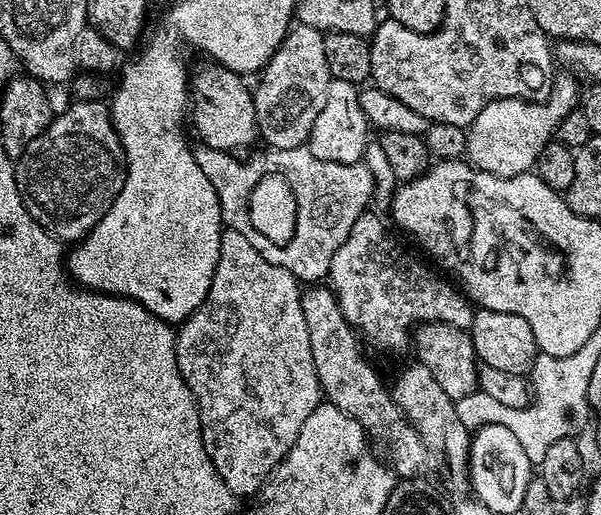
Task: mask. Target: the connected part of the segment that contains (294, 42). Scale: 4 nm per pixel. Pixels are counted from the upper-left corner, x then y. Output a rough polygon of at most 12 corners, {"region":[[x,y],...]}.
{"region":[[295,25],[253,87],[261,141],[306,146],[328,100],[323,31]]}

